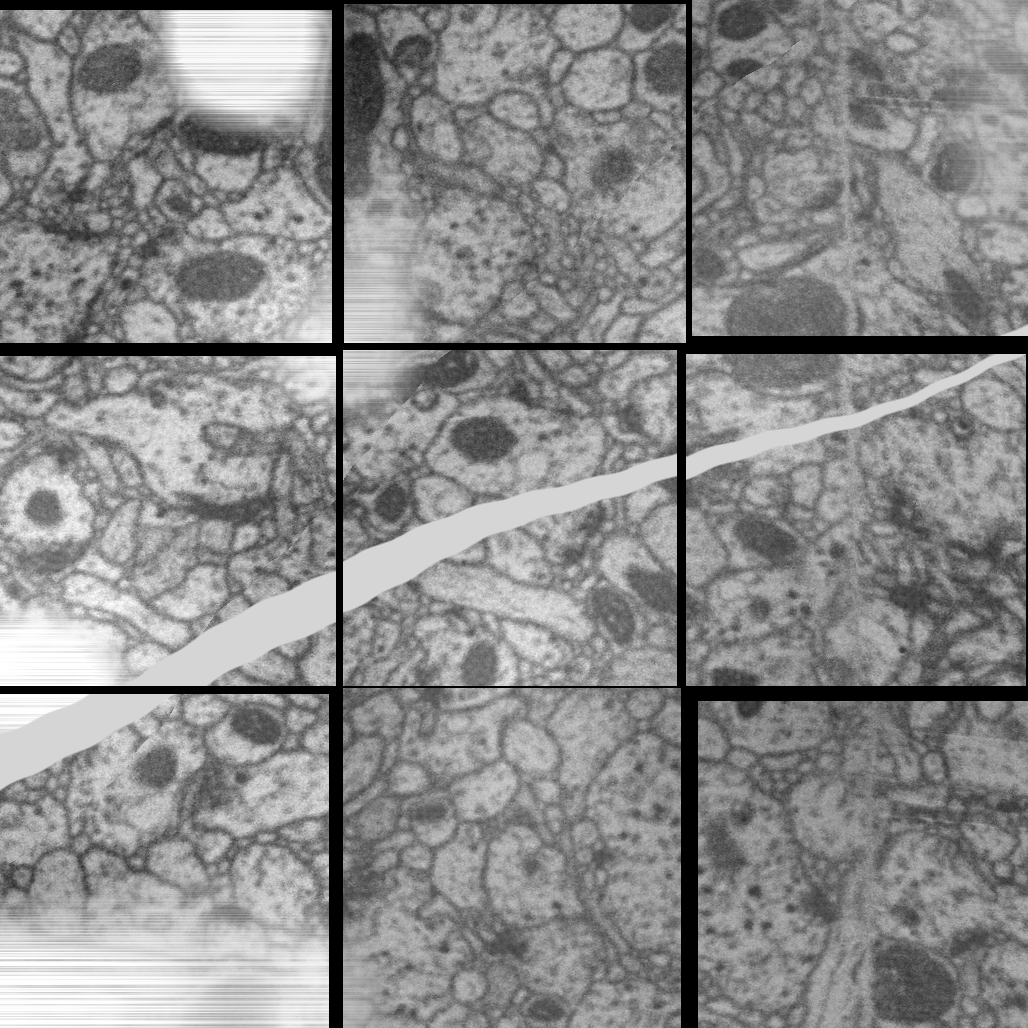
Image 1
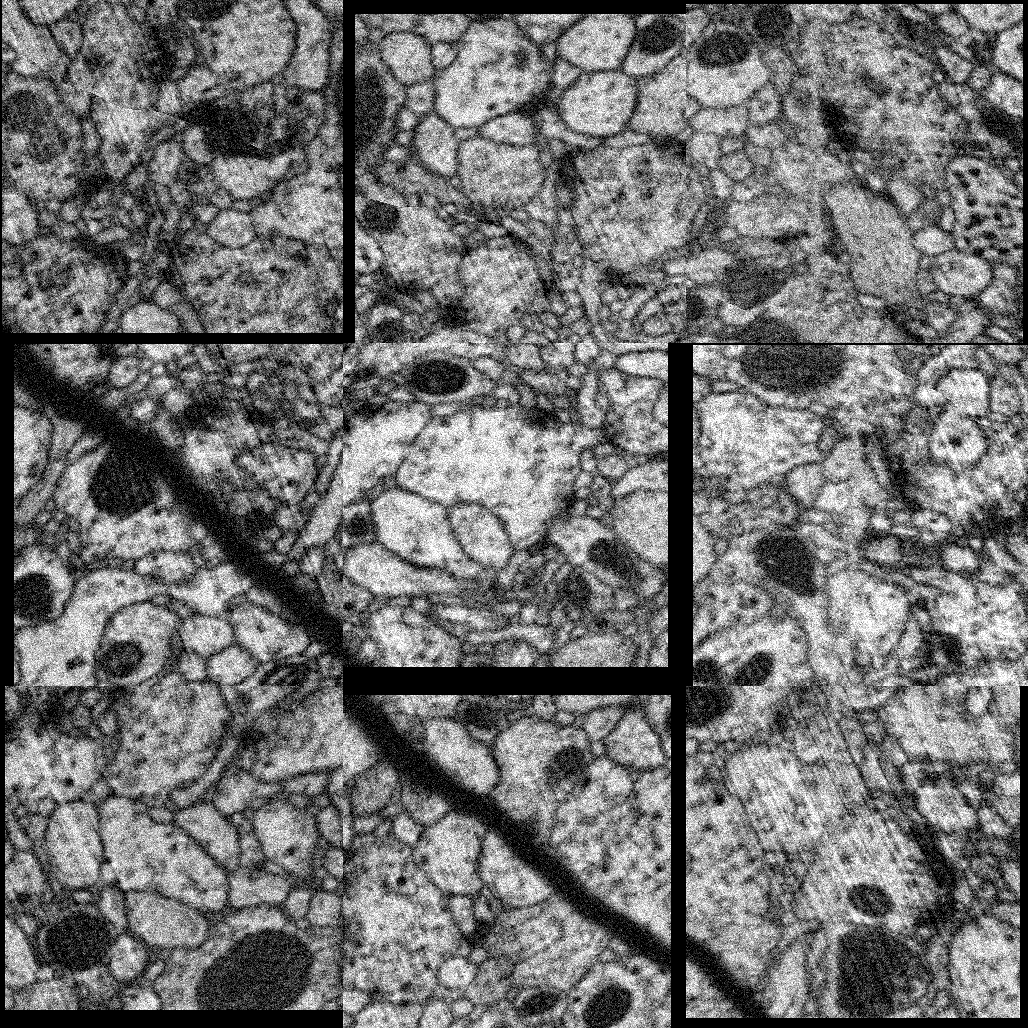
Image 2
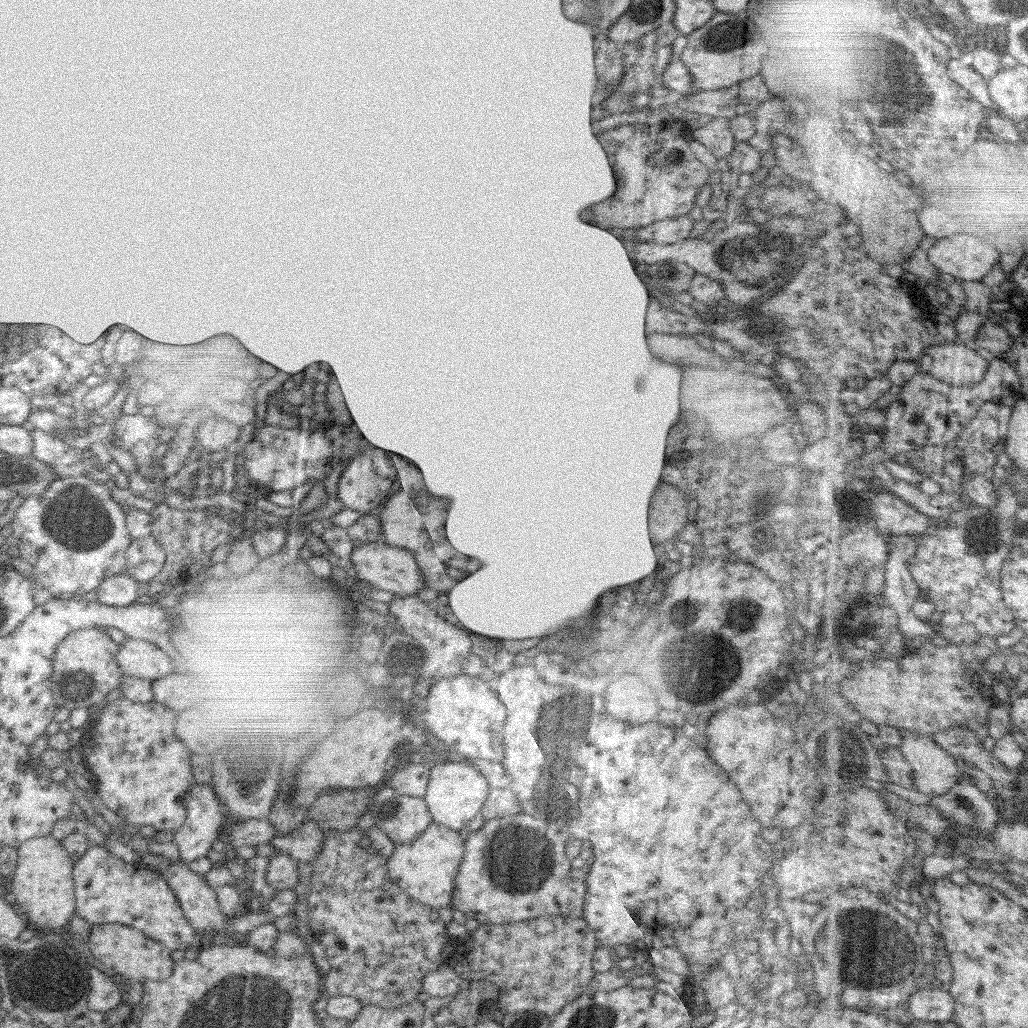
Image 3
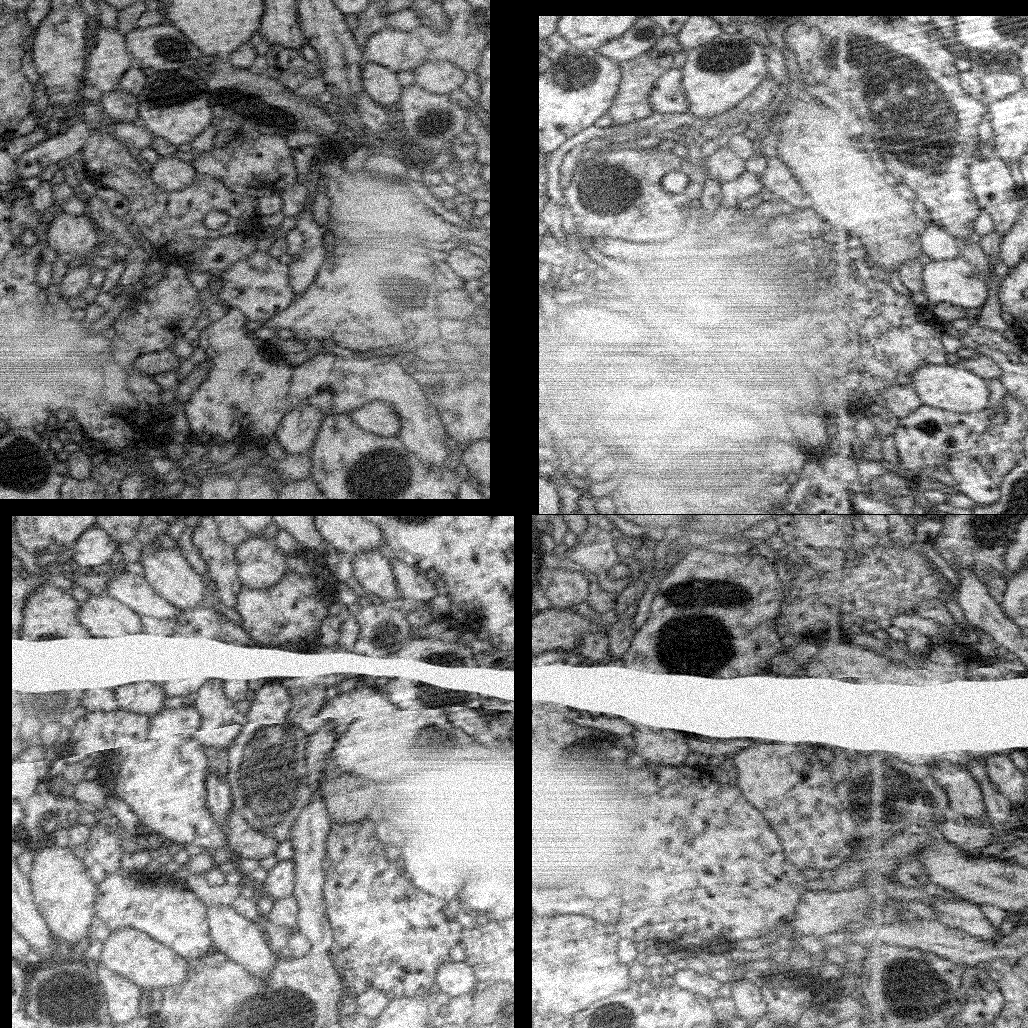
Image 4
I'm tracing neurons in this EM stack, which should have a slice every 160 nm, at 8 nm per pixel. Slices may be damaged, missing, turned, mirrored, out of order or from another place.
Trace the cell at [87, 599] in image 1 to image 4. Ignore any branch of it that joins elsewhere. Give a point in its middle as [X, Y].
[95, 547]

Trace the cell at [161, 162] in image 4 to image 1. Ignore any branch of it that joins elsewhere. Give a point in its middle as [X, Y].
[210, 225]

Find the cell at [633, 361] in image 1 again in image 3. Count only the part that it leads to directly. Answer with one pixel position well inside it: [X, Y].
[661, 351]

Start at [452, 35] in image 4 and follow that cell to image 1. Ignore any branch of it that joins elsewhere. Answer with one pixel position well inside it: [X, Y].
[490, 47]

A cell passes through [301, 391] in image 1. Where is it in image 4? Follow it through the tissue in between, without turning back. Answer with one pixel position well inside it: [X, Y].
[259, 286]

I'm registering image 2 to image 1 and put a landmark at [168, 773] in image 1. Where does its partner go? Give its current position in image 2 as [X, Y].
[197, 724]

